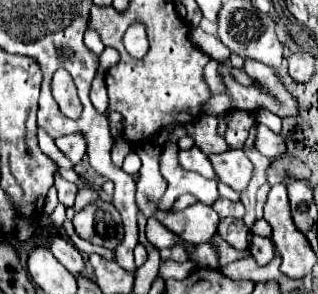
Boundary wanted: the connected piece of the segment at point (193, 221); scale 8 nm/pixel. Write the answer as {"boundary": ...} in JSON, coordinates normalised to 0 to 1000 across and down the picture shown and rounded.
{"boundary":[[[632,687],[582,707],[575,721],[557,728],[531,728],[531,721],[494,721],[487,741],[531,776],[538,789],[550,789],[557,803],[569,803],[575,816],[601,823],[601,830],[632,830],[632,823],[657,823],[676,789],[682,789],[682,762],[689,762],[689,735],[664,701],[645,701]]]}

